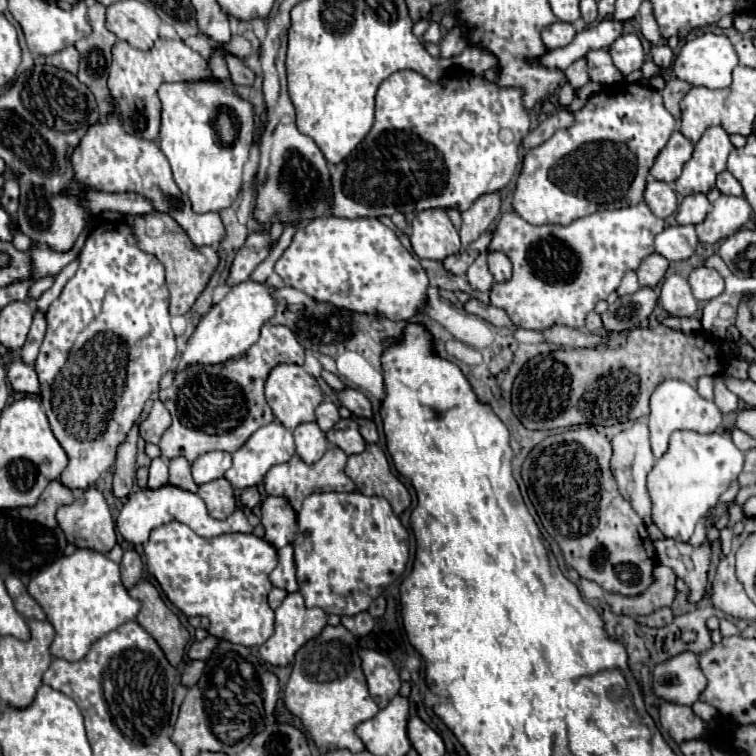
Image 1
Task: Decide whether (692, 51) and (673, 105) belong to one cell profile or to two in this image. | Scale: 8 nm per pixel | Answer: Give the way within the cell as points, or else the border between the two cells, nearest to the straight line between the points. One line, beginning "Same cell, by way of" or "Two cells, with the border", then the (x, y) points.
Two cells, with the border (673, 76), (676, 76), (678, 79), (683, 79), (684, 81), (687, 81), (688, 83), (690, 83), (690, 85), (693, 86)

